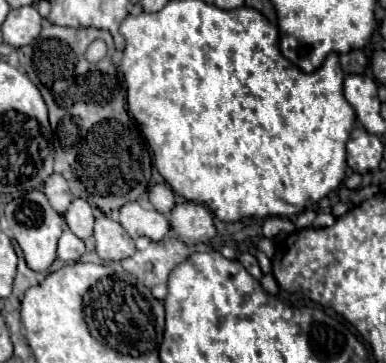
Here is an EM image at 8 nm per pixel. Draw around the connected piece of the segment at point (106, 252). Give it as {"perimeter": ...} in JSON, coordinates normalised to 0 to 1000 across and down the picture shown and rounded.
{"perimeter":[[[256,595],[246,606],[246,694],[267,716],[319,716],[345,705],[355,658],[339,656],[324,628],[282,595]]]}

